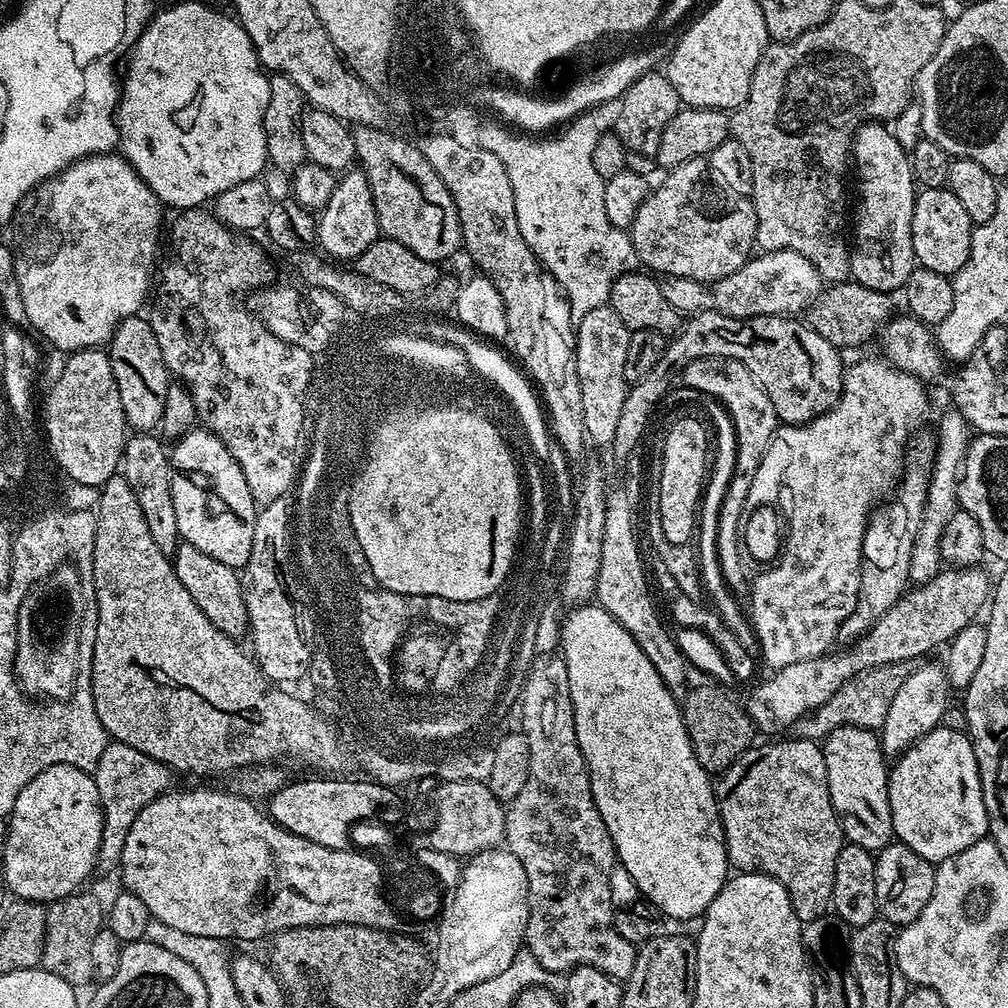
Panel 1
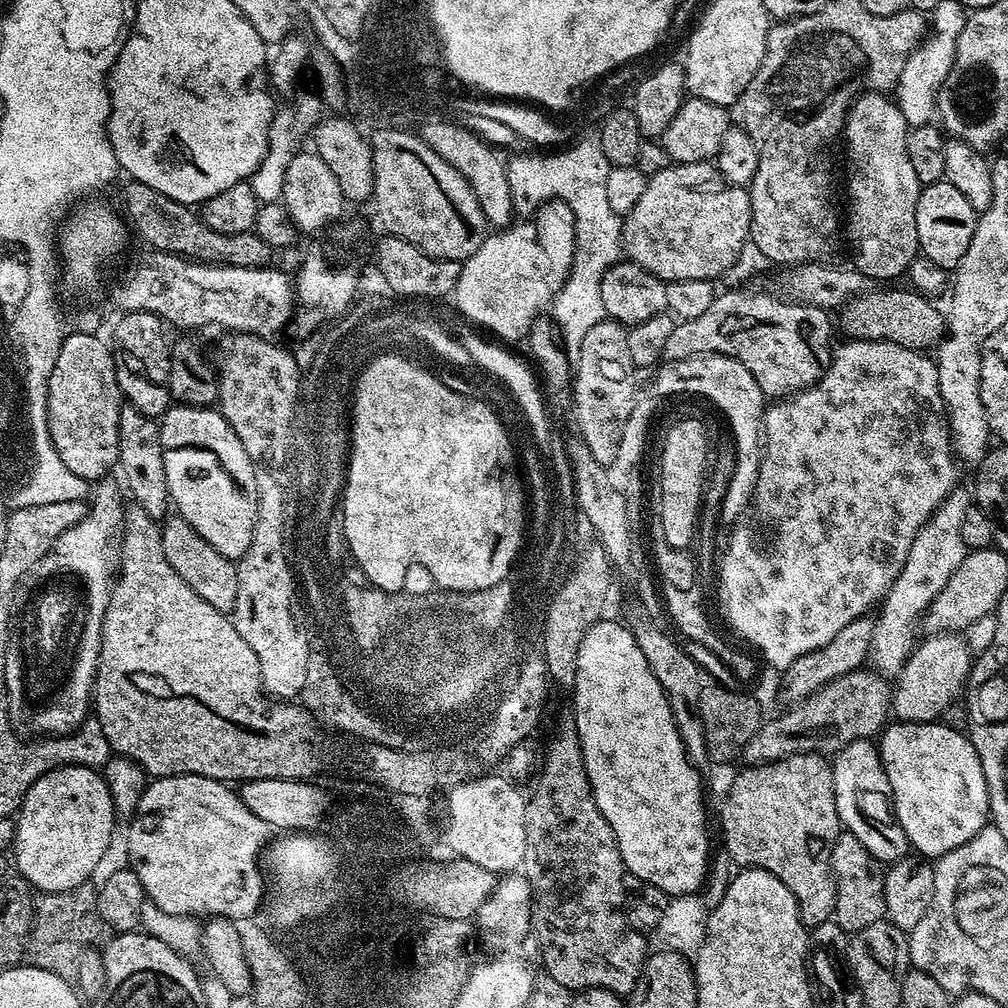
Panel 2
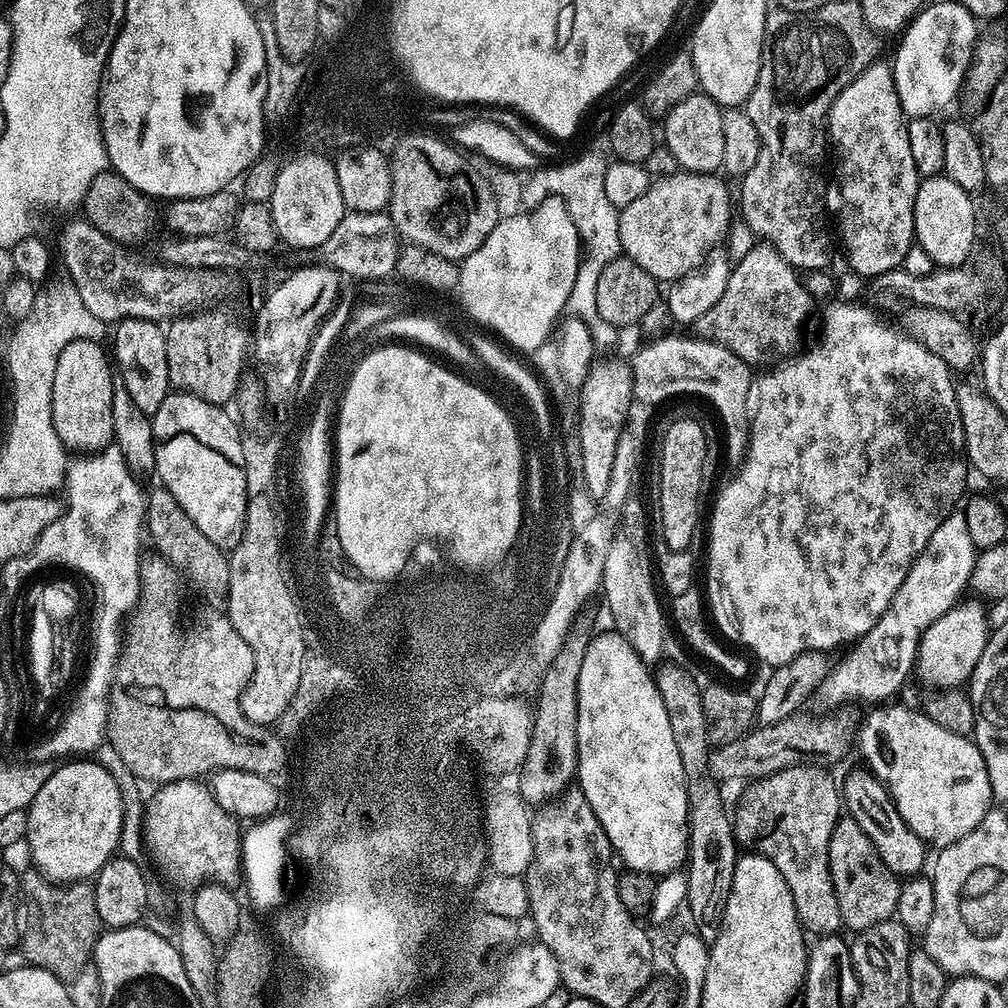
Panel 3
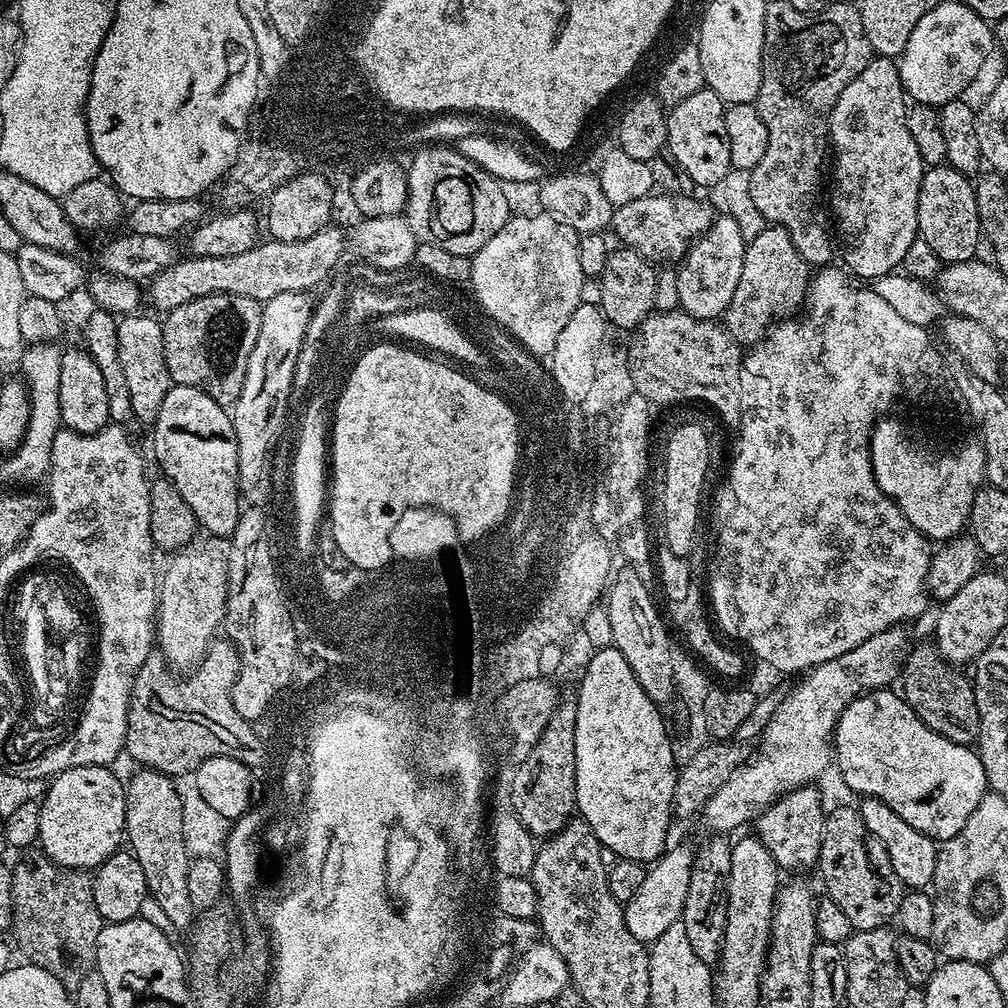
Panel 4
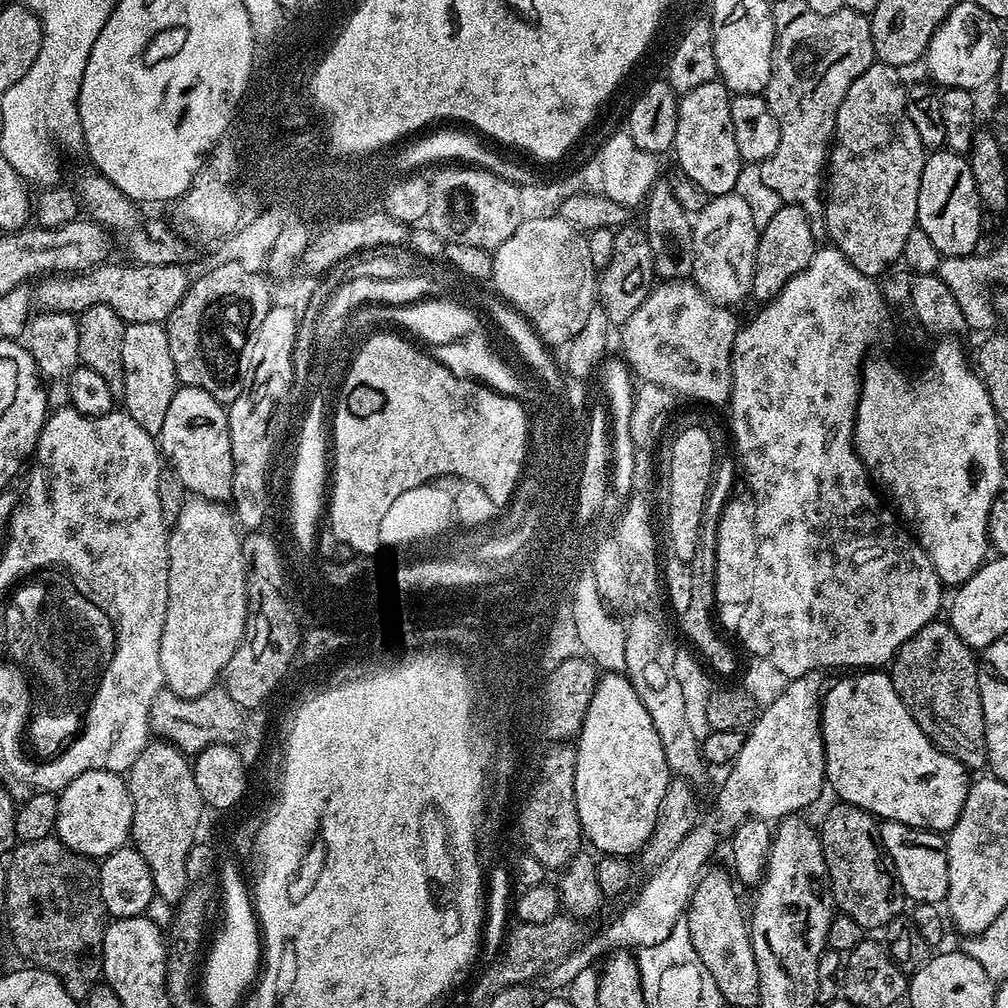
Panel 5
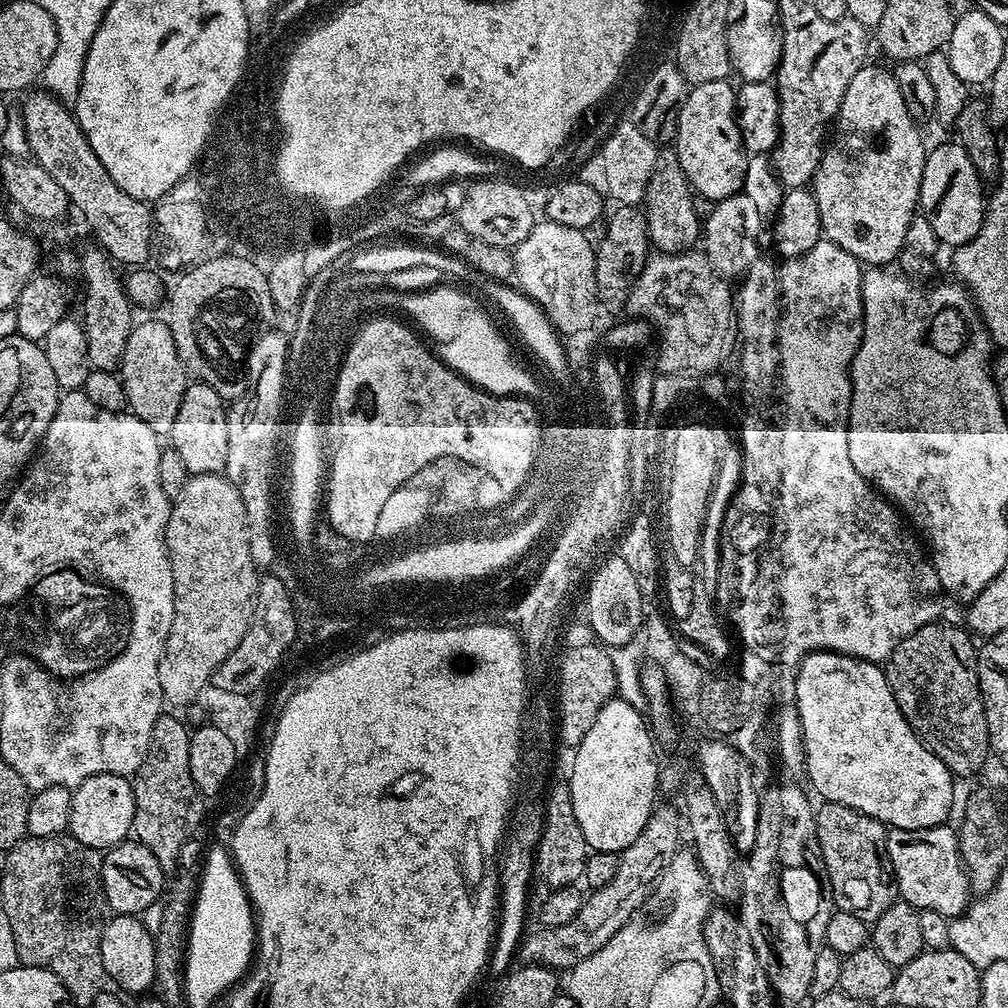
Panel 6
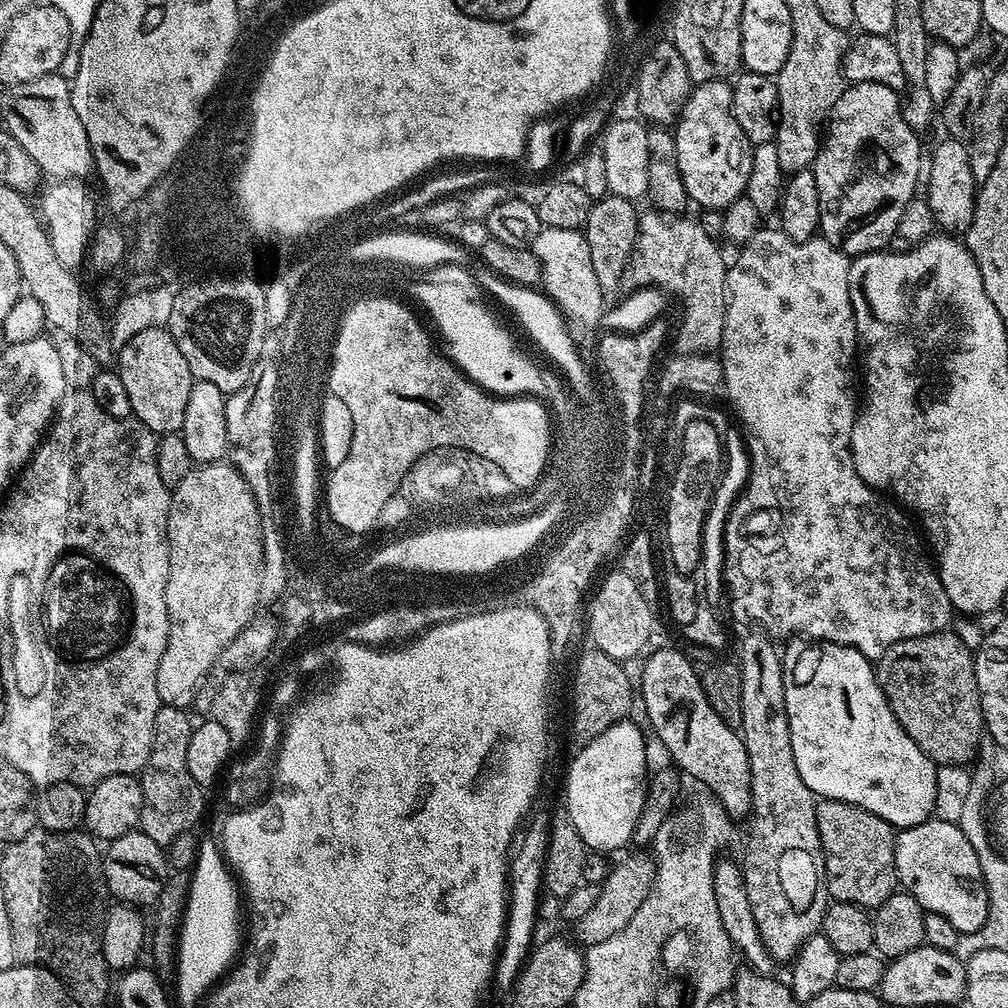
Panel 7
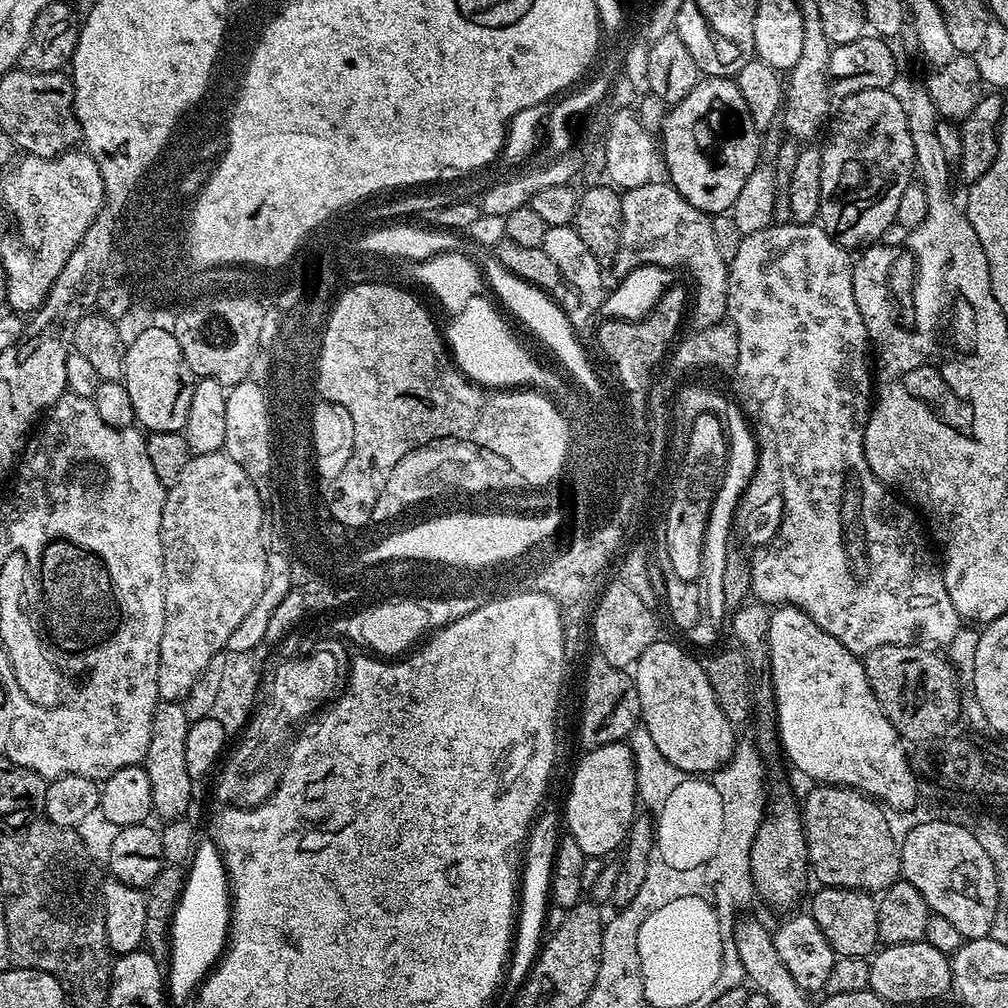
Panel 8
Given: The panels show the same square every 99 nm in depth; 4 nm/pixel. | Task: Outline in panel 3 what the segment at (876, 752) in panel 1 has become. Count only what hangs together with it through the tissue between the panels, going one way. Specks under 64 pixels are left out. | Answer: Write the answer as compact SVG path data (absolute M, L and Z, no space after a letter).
M863 771L852 772L842 780L842 804L847 815L852 816L854 822L862 826L862 830L866 830L866 838L874 842L882 862L886 862L890 871L895 872L900 878L917 875L923 869L920 867L924 864L924 851L926 851L924 841L904 824L891 794L880 783L880 779L873 776L871 771Z

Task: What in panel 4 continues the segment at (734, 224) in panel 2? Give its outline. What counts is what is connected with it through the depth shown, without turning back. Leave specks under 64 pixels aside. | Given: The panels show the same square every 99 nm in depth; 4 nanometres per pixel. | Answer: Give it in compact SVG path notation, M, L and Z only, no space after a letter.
M656 195L634 198L634 202L619 205L612 213L610 228L616 231L623 247L634 249L652 261L653 265L668 266L674 262L671 260L683 261L692 242L710 229L714 212L691 195Z

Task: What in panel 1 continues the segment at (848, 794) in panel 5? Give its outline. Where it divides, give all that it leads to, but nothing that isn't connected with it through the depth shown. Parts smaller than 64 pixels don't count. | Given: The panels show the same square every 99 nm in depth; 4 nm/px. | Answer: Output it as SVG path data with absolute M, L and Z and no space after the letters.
M943 727L935 728L933 732L927 732L918 743L911 744L905 752L899 753L896 762L896 765L891 765L888 773L888 797L892 811L892 830L899 843L910 846L914 854L926 858L935 866L946 858L954 858L954 854L962 854L962 850L974 846L974 842L989 835L980 767L971 739L965 733Z

